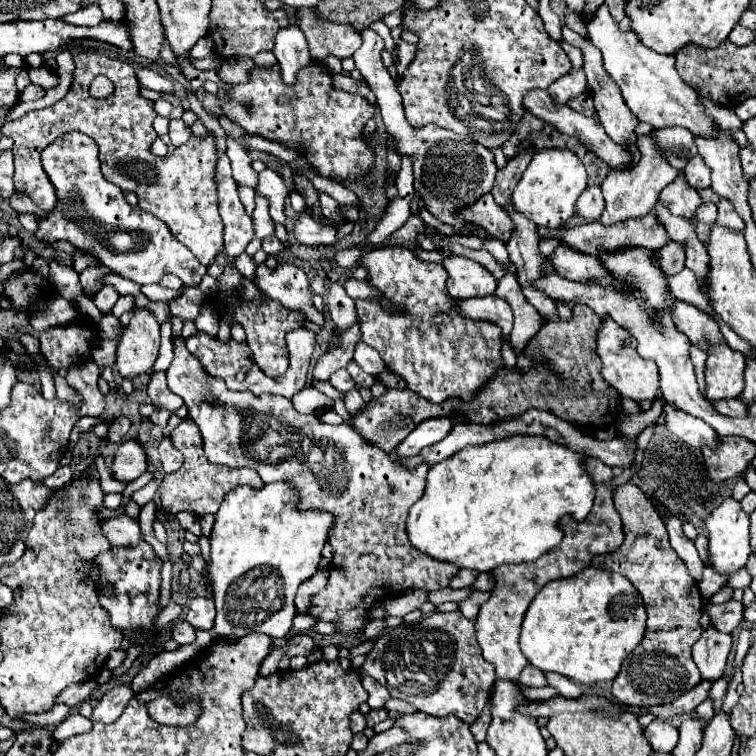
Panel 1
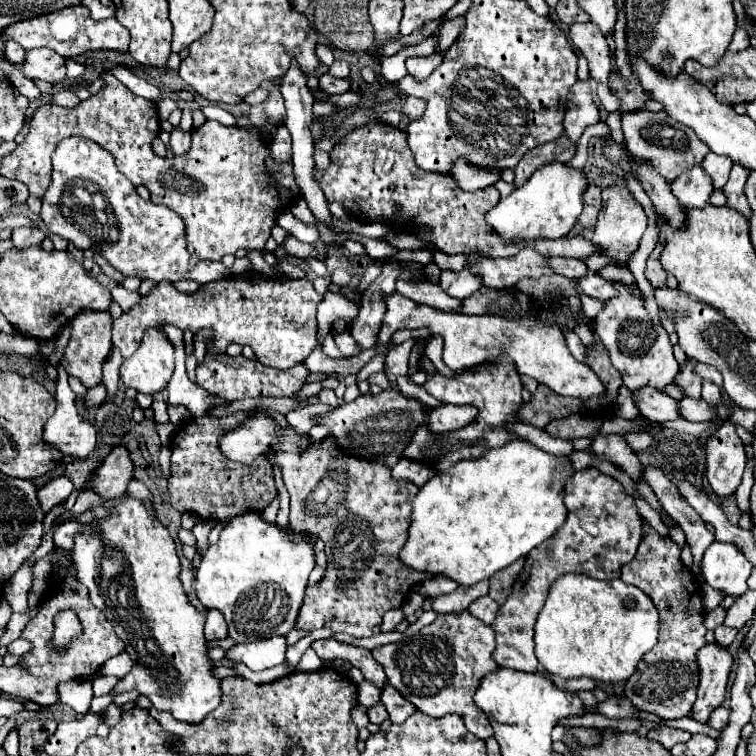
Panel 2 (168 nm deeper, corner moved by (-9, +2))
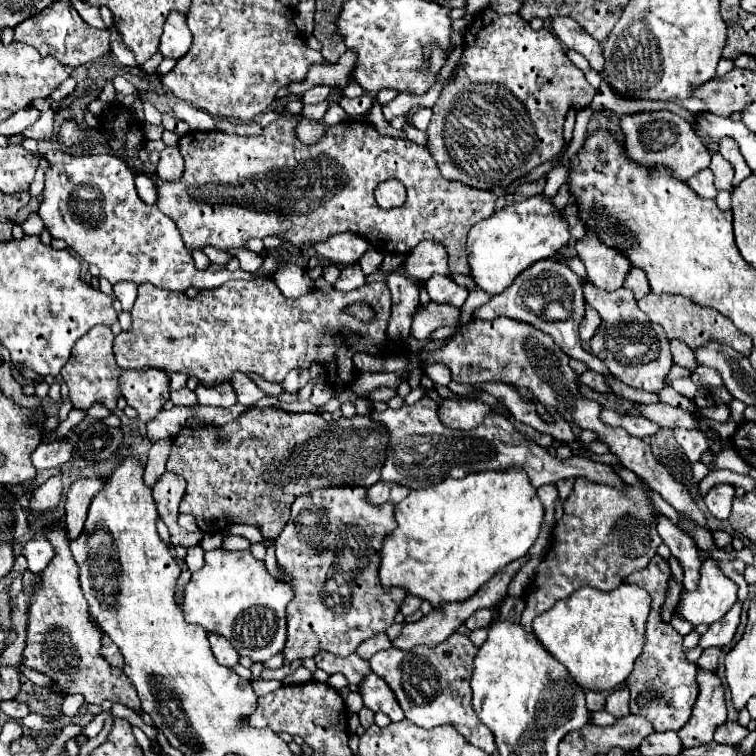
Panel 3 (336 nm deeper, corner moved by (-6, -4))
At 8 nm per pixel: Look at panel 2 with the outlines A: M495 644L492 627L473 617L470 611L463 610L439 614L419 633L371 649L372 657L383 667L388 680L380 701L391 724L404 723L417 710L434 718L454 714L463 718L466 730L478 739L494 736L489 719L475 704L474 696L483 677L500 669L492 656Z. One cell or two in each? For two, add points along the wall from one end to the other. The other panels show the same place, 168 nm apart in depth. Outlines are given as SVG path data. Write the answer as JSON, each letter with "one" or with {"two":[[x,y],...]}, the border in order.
{"A":{"two":[[388,684],[403,696],[418,709]]}}

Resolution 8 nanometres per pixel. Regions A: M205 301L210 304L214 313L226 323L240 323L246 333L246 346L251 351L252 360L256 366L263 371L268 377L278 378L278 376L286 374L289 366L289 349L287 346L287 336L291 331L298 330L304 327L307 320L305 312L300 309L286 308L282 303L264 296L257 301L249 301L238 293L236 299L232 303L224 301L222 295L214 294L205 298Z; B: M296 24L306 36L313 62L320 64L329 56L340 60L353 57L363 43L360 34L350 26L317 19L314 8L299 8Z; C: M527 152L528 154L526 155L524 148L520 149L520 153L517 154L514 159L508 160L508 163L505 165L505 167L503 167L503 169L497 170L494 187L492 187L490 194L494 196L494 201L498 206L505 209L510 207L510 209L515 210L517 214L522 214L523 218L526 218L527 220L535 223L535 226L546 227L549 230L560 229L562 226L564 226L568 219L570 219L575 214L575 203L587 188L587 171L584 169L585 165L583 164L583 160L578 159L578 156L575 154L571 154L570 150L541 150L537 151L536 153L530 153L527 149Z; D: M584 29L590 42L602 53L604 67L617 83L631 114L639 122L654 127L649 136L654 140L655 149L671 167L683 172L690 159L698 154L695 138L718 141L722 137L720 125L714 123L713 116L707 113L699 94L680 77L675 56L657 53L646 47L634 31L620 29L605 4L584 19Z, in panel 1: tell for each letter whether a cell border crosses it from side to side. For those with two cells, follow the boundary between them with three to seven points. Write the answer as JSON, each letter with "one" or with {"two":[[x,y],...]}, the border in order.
{"A":"one","B":"one","C":{"two":[[532,153],[519,181],[511,192],[509,206]]},"D":{"two":[[654,128],[672,125],[683,126],[694,138]]}}

